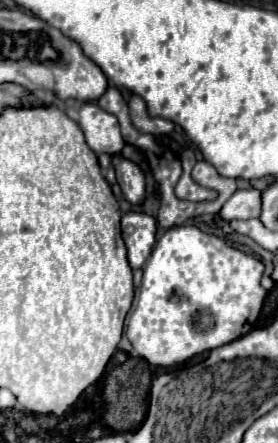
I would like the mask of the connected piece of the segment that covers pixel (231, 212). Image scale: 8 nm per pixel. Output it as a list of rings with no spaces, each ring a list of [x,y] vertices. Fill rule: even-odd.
[[[246,189],[236,191],[216,213],[218,221],[234,221],[234,219],[252,219],[260,215],[260,191]]]

